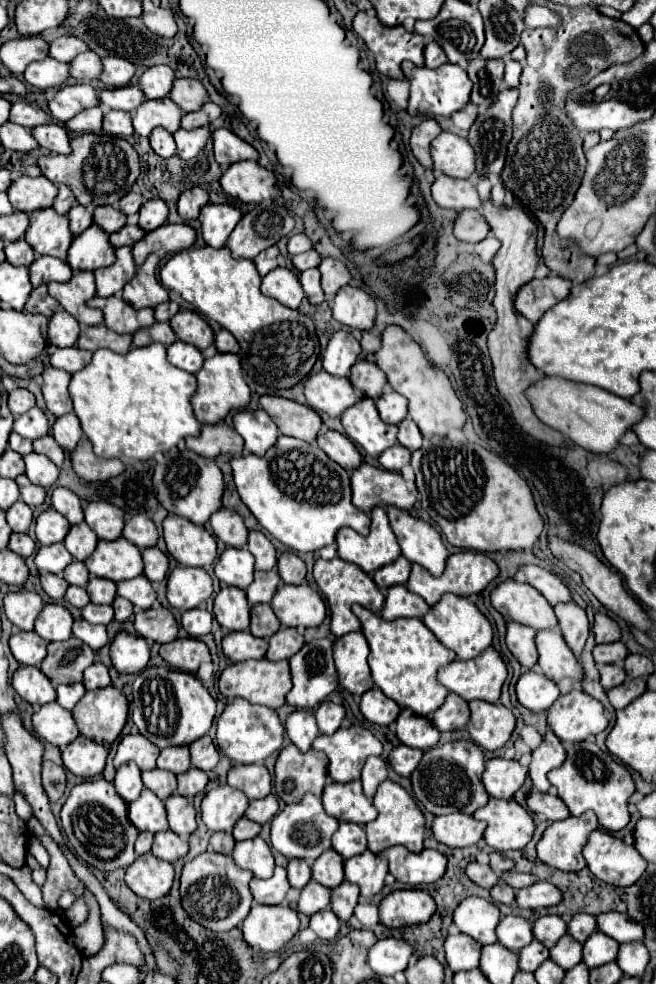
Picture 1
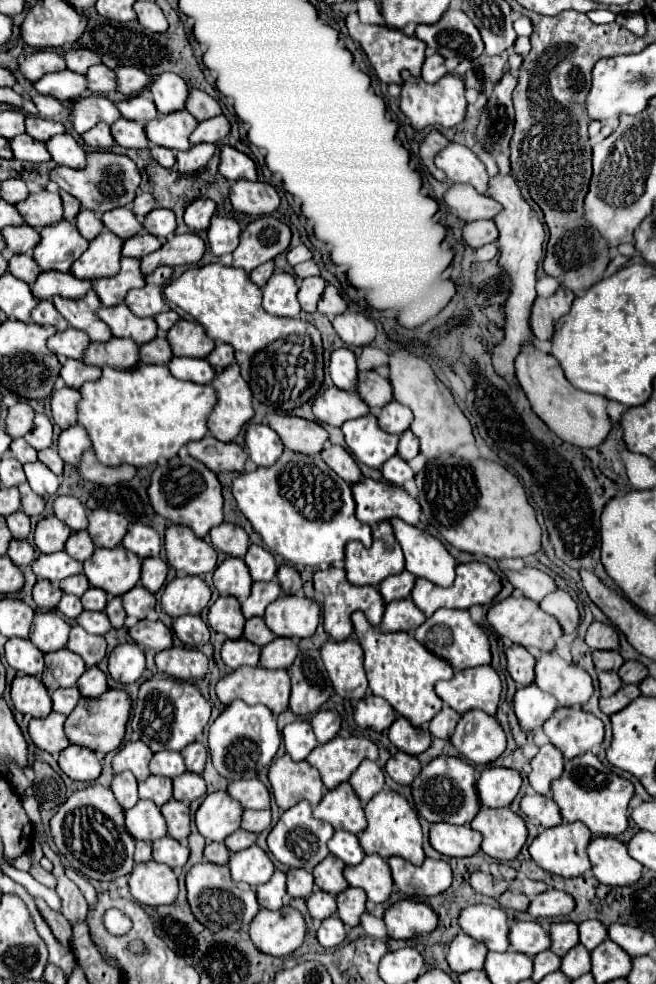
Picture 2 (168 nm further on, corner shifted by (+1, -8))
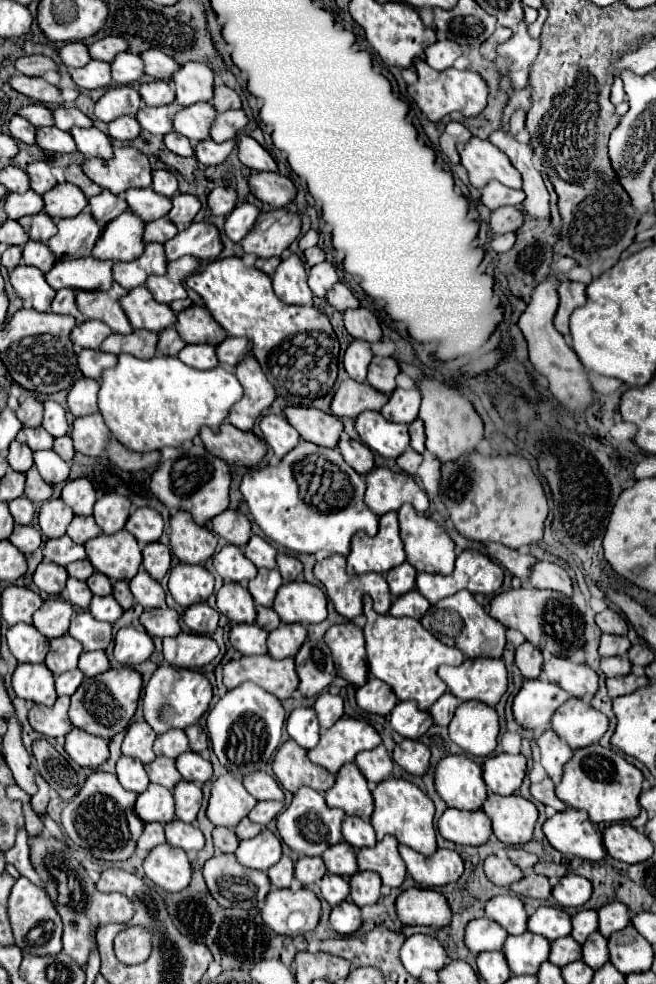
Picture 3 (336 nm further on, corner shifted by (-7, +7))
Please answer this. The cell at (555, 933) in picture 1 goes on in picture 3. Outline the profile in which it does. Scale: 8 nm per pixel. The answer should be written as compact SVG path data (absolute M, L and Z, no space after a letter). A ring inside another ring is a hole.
M583 909L579 911L577 915L573 915L573 933L571 937L577 941L577 943L585 943L587 937L591 933L597 931L599 927L599 921L597 921L597 911L591 911L591 909Z

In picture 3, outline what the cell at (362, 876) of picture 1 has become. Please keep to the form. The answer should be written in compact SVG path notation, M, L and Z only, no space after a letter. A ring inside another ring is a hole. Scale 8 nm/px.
M387 835L375 847L363 847L357 851L357 863L361 871L375 871L381 875L383 885L401 887L407 869L405 861L397 851L397 839Z

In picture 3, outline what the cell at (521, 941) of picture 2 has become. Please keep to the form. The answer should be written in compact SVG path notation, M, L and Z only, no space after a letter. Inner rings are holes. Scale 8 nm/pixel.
M541 905L527 923L527 929L531 933L543 935L549 941L555 941L559 937L567 937L571 935L571 917L567 911L559 909L559 907L549 907L549 905Z

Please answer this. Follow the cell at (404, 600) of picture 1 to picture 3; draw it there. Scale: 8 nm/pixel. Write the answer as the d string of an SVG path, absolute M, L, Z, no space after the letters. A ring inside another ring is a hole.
M413 589L413 591L397 597L393 601L389 613L393 617L413 617L413 619L421 619L427 609L429 609L427 599L417 589Z

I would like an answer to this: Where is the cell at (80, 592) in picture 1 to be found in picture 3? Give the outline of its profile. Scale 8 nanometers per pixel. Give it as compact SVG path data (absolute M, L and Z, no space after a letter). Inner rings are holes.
M67 579L67 587L65 587L65 595L67 595L67 601L73 605L73 607L79 607L79 609L87 609L89 607L89 601L93 597L93 593L89 591L87 583L85 581L75 581L75 579Z

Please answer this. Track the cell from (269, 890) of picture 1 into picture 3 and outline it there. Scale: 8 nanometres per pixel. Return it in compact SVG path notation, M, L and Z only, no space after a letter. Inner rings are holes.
M281 857L279 863L275 863L269 871L267 871L273 889L283 889L291 885L293 879L293 861L289 857Z

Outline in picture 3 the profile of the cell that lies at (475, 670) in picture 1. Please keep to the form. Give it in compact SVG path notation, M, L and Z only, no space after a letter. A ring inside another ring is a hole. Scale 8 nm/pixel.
M465 659L457 667L441 665L437 675L459 701L481 701L495 707L507 691L507 669L501 659Z

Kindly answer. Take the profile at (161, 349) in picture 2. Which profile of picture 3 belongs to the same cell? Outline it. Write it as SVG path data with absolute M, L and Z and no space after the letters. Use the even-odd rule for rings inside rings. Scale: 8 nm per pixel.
M169 327L169 329L165 329L165 331L159 333L157 351L161 355L177 355L183 347L185 347L185 341L179 337L179 333L173 327Z

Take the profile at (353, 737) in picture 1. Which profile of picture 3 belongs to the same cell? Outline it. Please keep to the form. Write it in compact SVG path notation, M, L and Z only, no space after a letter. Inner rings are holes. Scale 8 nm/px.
M339 719L329 727L317 747L307 751L307 757L325 767L329 773L337 773L345 763L351 763L359 751L373 749L381 743L379 733L365 721L357 719Z

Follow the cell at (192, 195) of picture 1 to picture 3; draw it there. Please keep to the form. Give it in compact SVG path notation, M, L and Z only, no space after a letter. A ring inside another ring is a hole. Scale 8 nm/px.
M215 187L207 197L207 205L213 215L229 215L237 205L237 191L231 187Z

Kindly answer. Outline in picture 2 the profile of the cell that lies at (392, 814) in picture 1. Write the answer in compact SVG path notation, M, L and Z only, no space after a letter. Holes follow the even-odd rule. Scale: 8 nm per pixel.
M381 790L379 794L375 794L373 800L369 800L369 804L365 806L365 814L367 814L369 826L361 832L361 838L359 838L365 854L379 854L381 858L399 856L409 860L415 866L419 866L425 860L423 848L421 848L423 834L421 834L417 812L409 806L409 802L403 796L399 796L393 790Z

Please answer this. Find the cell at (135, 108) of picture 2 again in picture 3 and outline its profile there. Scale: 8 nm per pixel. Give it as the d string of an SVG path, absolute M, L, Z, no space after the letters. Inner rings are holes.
M167 81L141 83L139 93L141 93L143 103L149 107L161 107L161 105L169 105L175 101L175 91L173 91L171 83L167 83Z

